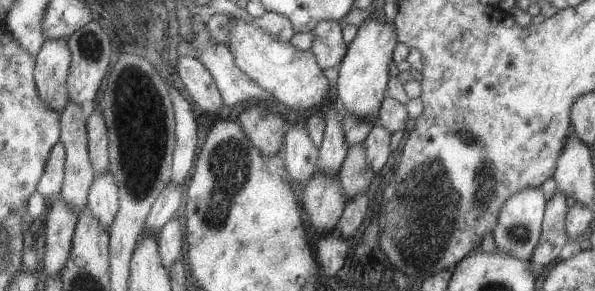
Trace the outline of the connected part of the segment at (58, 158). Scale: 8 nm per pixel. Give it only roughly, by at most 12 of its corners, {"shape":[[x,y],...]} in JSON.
{"shape":[[55,142],[35,184],[45,199],[60,192],[63,144]]}

